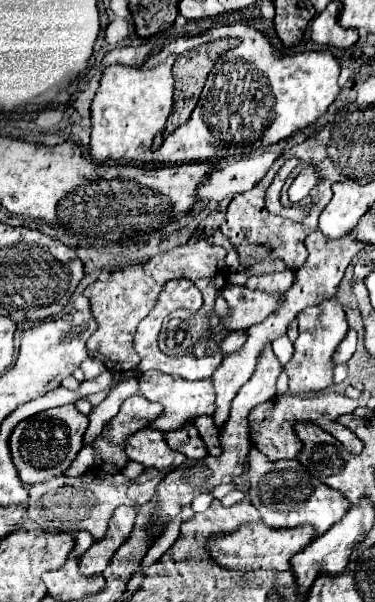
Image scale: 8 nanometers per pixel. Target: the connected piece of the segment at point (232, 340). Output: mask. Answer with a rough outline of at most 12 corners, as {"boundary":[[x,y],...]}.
{"boundary":[[242,330],[228,334],[218,346],[224,354],[236,352],[244,344]]}

